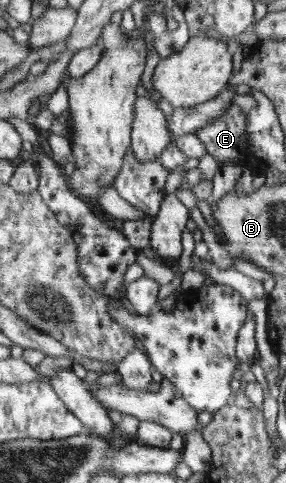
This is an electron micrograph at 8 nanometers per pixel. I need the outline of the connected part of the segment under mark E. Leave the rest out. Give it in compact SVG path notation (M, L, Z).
M229 103L223 115L217 115L195 134L205 154L215 159L219 167L235 164L243 173L245 168L255 169L260 164L255 161L250 135L246 132L246 114L235 104Z

